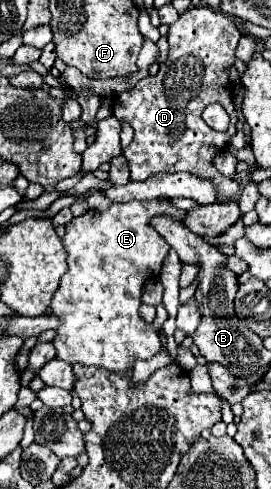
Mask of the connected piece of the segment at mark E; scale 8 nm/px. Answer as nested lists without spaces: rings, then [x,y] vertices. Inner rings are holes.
[[[147,199],[113,203],[107,211],[87,211],[65,225],[63,245],[67,251],[67,273],[61,277],[59,289],[53,295],[51,311],[59,319],[59,329],[51,341],[57,349],[57,357],[75,365],[93,365],[109,369],[115,373],[125,373],[133,369],[137,359],[151,359],[161,351],[161,339],[157,329],[139,315],[141,307],[141,287],[149,279],[157,279],[163,261],[169,253],[169,243],[155,231],[151,219],[157,215],[171,215],[175,221],[183,221],[187,211],[177,209],[169,199]]]

